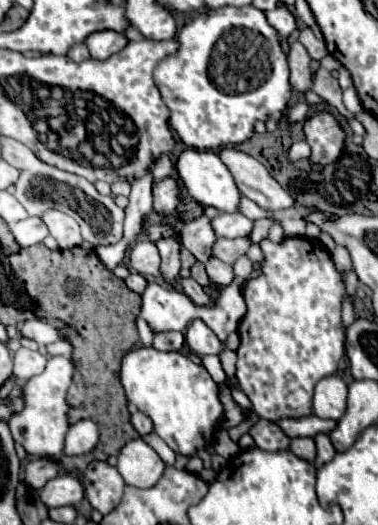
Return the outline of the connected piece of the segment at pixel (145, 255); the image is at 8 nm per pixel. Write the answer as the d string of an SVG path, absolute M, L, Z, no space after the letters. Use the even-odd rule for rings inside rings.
M137 241L129 251L129 267L141 273L143 277L159 277L159 251L149 241Z

